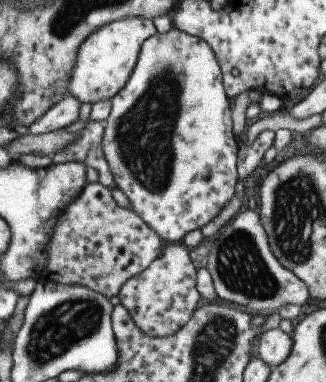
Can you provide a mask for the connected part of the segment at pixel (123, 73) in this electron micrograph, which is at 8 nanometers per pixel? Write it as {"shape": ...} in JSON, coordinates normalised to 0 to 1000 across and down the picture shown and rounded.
{"shape":[[[377,47],[310,68],[242,120],[224,199],[212,209],[209,246],[245,270],[285,272],[344,259],[390,220],[414,178],[433,118],[469,89],[482,89],[475,63],[448,47]]]}

